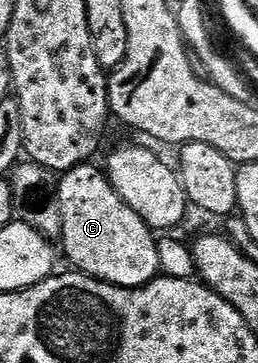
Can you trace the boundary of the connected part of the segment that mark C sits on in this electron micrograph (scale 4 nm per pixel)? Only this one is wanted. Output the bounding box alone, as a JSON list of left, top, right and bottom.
[58,164,160,286]

